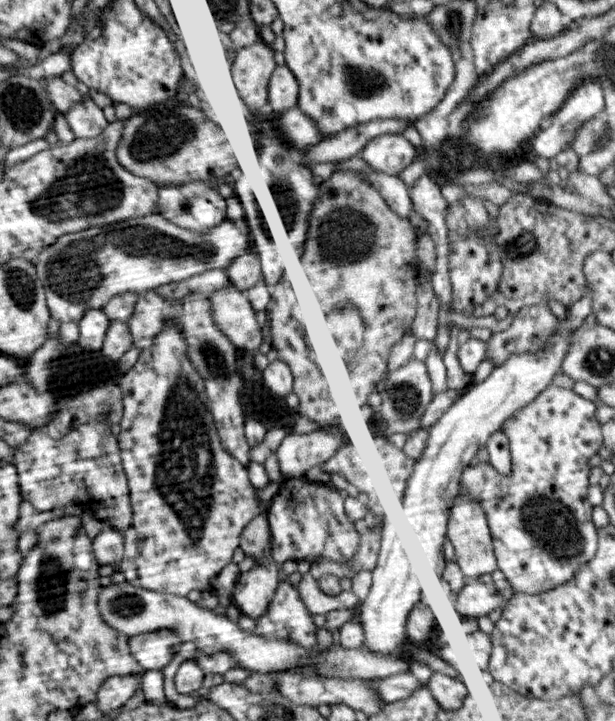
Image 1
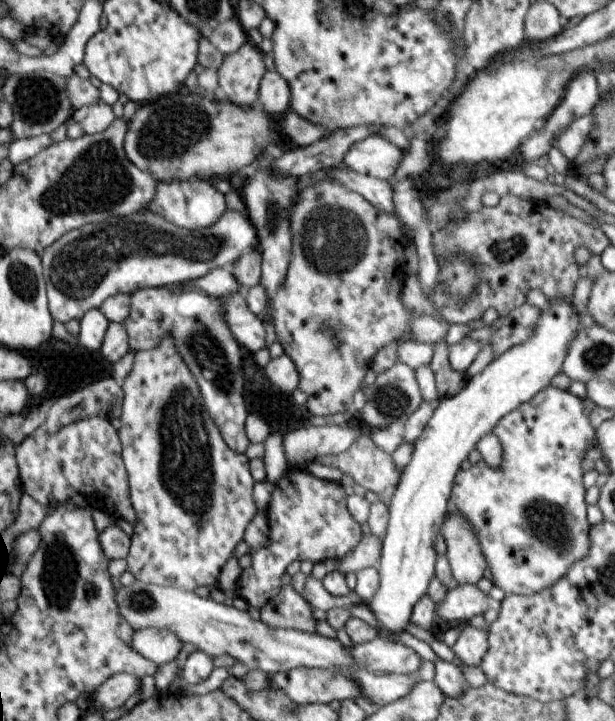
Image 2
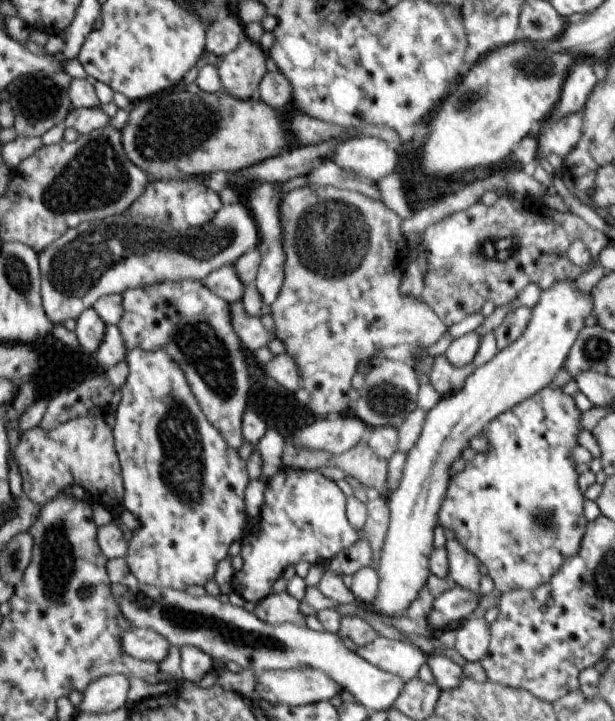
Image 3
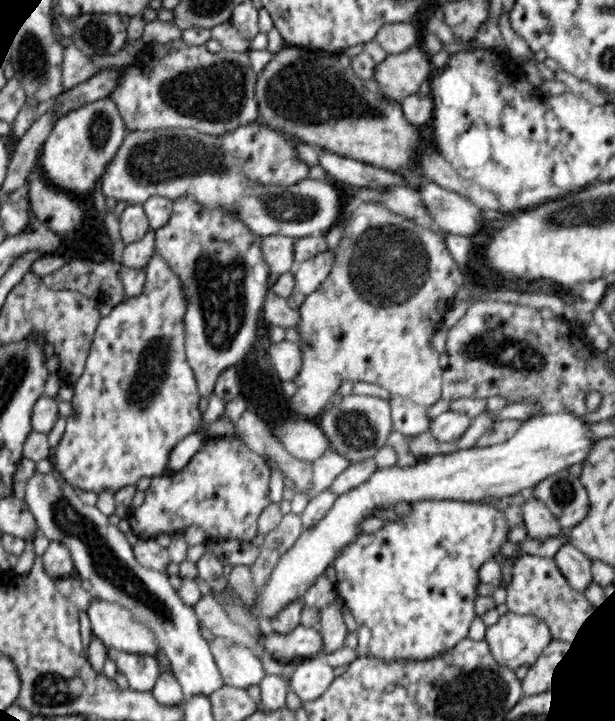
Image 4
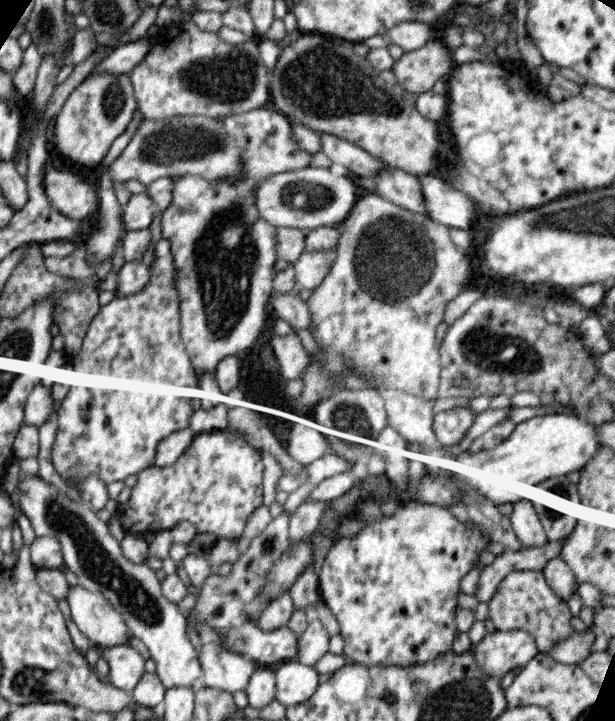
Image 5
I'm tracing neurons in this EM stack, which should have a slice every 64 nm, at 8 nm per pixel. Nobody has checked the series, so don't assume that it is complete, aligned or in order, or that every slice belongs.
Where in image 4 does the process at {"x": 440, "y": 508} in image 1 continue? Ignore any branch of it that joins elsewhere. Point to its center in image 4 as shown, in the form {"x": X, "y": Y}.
{"x": 545, "y": 444}

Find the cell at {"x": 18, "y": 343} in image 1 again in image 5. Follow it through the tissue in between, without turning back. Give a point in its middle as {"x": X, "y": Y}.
{"x": 98, "y": 110}

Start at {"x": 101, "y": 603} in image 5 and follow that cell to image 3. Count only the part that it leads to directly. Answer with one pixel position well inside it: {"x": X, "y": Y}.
{"x": 285, "y": 687}

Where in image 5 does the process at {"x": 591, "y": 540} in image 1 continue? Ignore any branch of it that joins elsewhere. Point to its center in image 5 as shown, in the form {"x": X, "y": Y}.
{"x": 394, "y": 591}

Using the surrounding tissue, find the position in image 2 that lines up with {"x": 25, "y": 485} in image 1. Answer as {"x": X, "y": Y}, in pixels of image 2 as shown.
{"x": 31, "y": 482}

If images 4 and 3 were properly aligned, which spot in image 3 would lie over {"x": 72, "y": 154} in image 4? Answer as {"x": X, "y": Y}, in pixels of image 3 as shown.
{"x": 0, "y": 301}

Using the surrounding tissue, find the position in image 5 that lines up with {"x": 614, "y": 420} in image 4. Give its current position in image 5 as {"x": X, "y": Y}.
{"x": 612, "y": 428}

